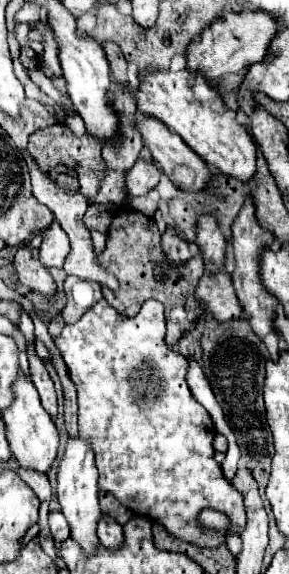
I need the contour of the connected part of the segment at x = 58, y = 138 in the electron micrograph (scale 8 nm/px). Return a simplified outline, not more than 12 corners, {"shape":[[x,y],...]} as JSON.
{"shape":[[64,125],[30,137],[28,151],[44,169],[74,167],[92,201],[104,177],[102,145]]}

